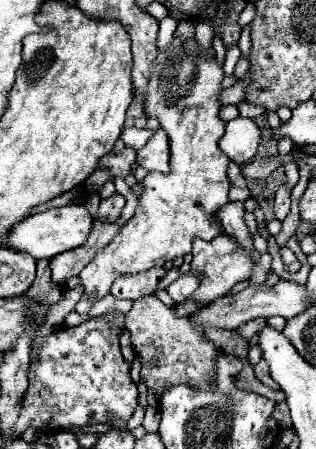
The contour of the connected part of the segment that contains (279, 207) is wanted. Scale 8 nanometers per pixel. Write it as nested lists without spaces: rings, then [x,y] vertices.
[[[280,186],[274,198],[274,216],[282,222],[290,212],[290,190],[286,186]]]

